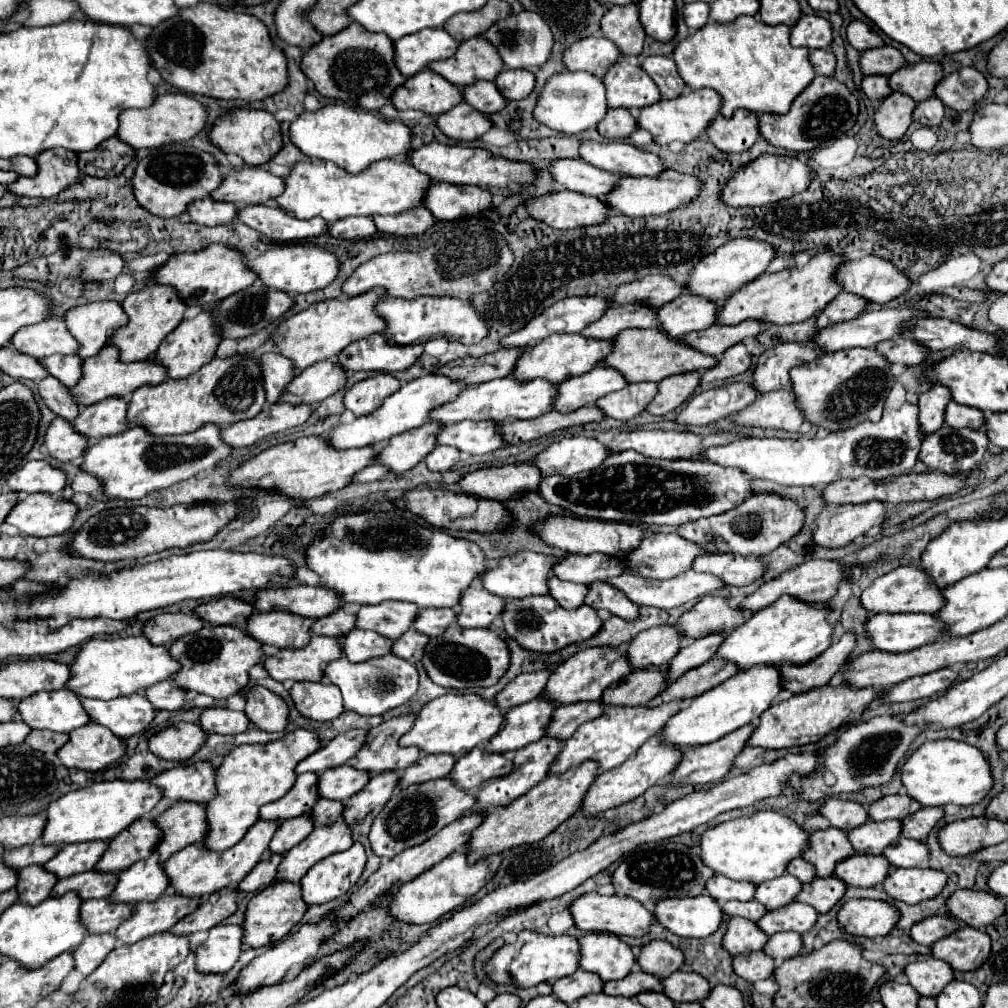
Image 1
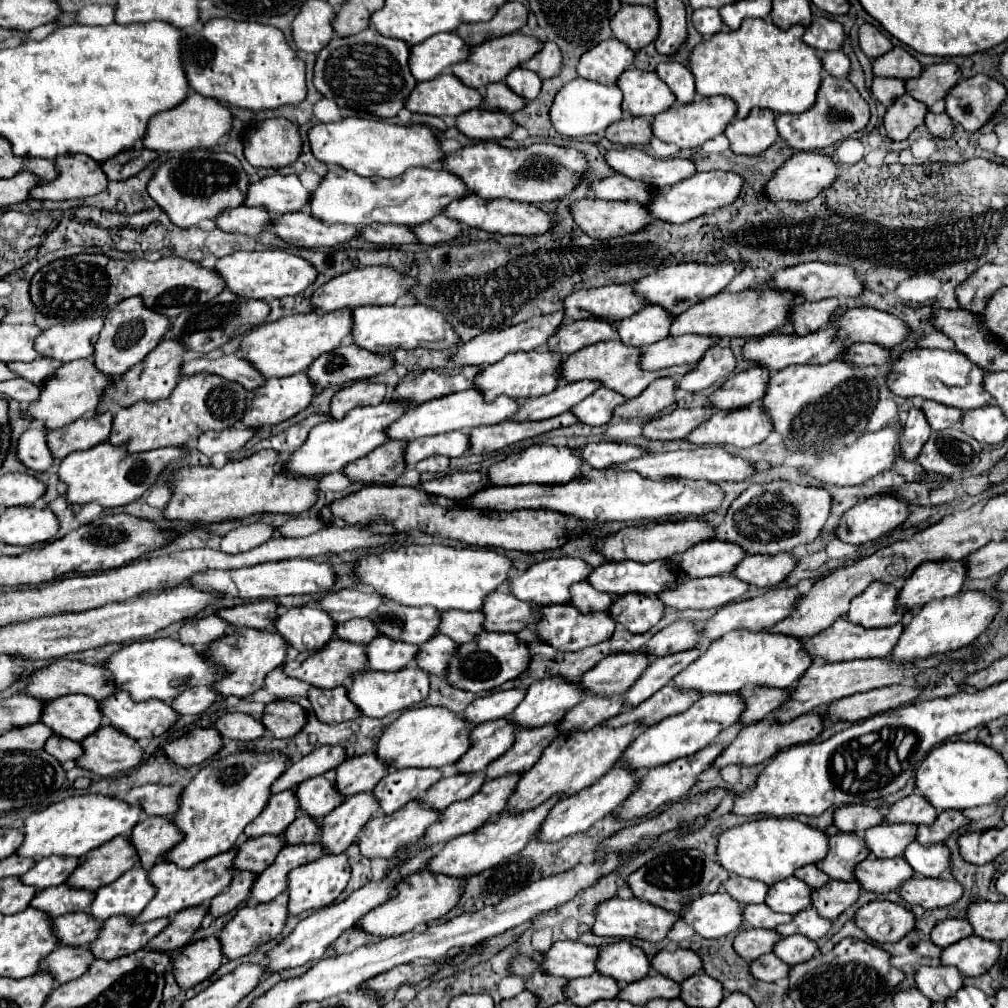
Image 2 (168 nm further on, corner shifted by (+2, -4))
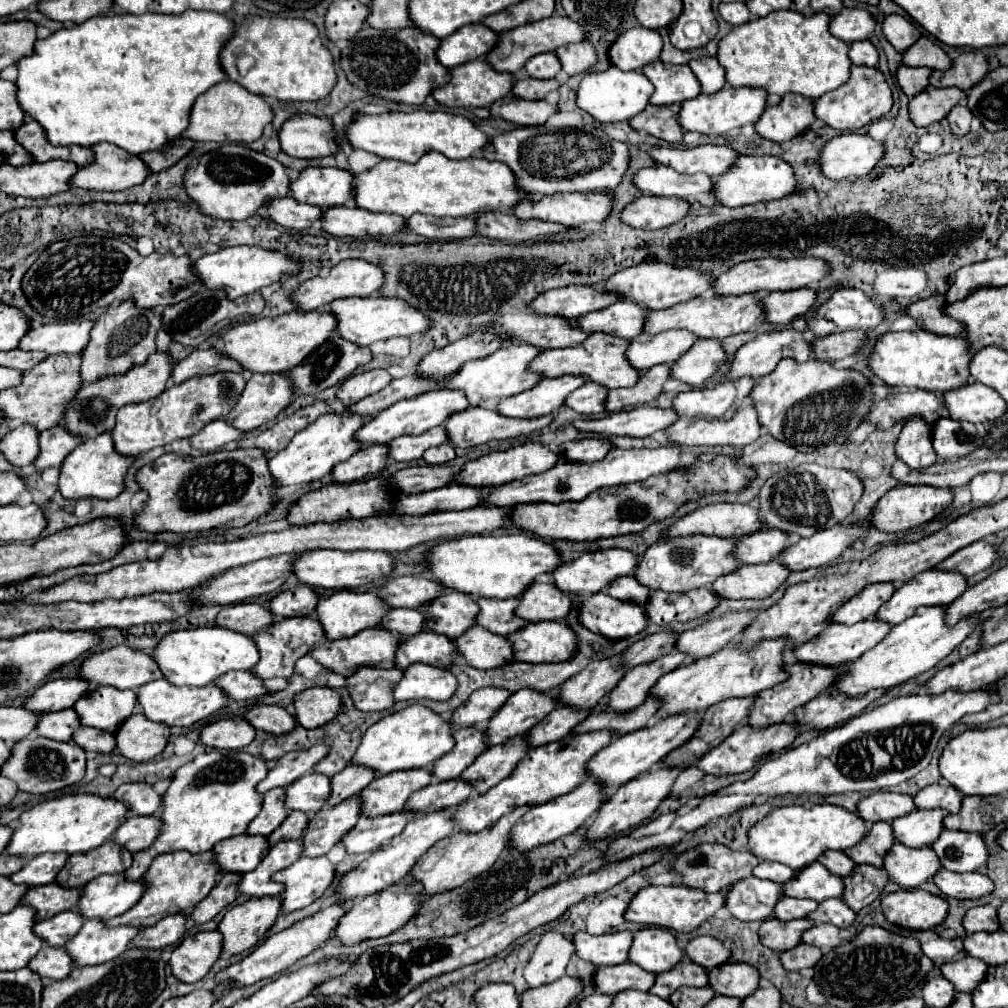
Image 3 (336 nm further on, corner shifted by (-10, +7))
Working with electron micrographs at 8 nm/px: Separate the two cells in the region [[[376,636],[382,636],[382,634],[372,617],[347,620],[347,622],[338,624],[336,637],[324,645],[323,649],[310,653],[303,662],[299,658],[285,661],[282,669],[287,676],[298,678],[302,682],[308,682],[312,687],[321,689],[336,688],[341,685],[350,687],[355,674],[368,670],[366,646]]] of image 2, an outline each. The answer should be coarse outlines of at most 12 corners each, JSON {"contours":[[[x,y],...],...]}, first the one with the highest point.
{"contours":[[[372,617],[338,624],[336,637],[365,647],[382,634]],[[333,638],[303,662],[287,676],[328,689],[350,687],[368,670],[363,644]]]}

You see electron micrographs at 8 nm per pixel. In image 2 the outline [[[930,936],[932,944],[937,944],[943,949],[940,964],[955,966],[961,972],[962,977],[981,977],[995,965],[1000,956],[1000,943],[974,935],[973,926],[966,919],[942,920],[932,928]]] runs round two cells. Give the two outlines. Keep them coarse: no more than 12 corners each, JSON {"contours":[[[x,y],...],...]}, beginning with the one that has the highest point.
{"contours":[[[949,918],[931,931],[932,944],[948,948],[974,935],[966,919]],[[977,935],[942,949],[940,964],[962,977],[995,965],[1000,943]]]}

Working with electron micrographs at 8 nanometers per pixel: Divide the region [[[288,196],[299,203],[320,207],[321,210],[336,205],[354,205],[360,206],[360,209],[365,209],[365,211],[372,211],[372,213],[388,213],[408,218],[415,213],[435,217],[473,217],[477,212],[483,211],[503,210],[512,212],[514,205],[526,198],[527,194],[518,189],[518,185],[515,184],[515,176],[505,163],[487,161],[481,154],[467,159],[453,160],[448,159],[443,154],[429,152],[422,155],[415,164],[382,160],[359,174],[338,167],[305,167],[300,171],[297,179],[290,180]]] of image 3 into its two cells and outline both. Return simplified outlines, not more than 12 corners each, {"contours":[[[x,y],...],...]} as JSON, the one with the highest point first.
{"contours":[[[481,154],[382,160],[354,206],[408,218],[507,211],[527,194]],[[305,167],[288,196],[320,207],[353,205],[352,176],[338,167]]]}

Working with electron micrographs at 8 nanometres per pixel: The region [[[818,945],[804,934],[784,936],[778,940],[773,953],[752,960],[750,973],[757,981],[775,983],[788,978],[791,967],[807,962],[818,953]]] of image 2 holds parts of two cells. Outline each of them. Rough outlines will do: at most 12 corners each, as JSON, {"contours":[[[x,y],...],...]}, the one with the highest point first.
{"contours":[[[804,934],[784,936],[773,953],[789,966],[811,960],[818,945]],[[775,953],[752,960],[757,981],[775,983],[788,978],[791,967]]]}

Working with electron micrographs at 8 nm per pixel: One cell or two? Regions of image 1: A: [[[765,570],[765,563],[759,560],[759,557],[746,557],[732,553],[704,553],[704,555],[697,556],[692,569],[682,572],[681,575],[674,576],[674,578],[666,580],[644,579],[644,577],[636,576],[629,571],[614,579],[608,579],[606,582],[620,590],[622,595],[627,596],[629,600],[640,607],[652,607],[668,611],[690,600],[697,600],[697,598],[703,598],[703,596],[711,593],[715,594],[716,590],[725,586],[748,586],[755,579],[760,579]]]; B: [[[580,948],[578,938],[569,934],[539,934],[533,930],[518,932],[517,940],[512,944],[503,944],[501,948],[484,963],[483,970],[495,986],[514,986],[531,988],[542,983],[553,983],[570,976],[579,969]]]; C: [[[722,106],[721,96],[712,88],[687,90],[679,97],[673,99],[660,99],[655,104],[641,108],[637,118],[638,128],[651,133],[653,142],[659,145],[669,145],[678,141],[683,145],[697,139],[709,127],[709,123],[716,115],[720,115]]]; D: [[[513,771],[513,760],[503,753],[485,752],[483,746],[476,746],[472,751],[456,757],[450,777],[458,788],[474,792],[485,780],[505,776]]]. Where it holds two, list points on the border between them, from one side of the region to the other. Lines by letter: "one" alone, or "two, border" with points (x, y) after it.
A: two, border (691, 569), (713, 573), (726, 585)
B: one
C: one
D: one

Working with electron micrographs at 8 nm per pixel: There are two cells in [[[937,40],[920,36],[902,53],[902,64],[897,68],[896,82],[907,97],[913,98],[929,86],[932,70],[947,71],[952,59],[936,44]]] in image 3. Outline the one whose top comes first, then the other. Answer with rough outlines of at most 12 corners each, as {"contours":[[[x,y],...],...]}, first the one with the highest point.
{"contours":[[[920,36],[902,53],[902,65],[949,70],[952,59]],[[901,64],[894,76],[913,98],[930,85],[932,70]]]}

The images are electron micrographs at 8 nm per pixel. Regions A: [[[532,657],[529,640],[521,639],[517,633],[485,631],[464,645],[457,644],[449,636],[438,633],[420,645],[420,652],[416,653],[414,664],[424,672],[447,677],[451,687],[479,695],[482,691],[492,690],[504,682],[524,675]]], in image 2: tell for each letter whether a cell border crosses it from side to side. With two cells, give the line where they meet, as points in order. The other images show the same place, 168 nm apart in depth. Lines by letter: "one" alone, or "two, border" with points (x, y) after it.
A: two, border (460, 645), (447, 662), (446, 676)

